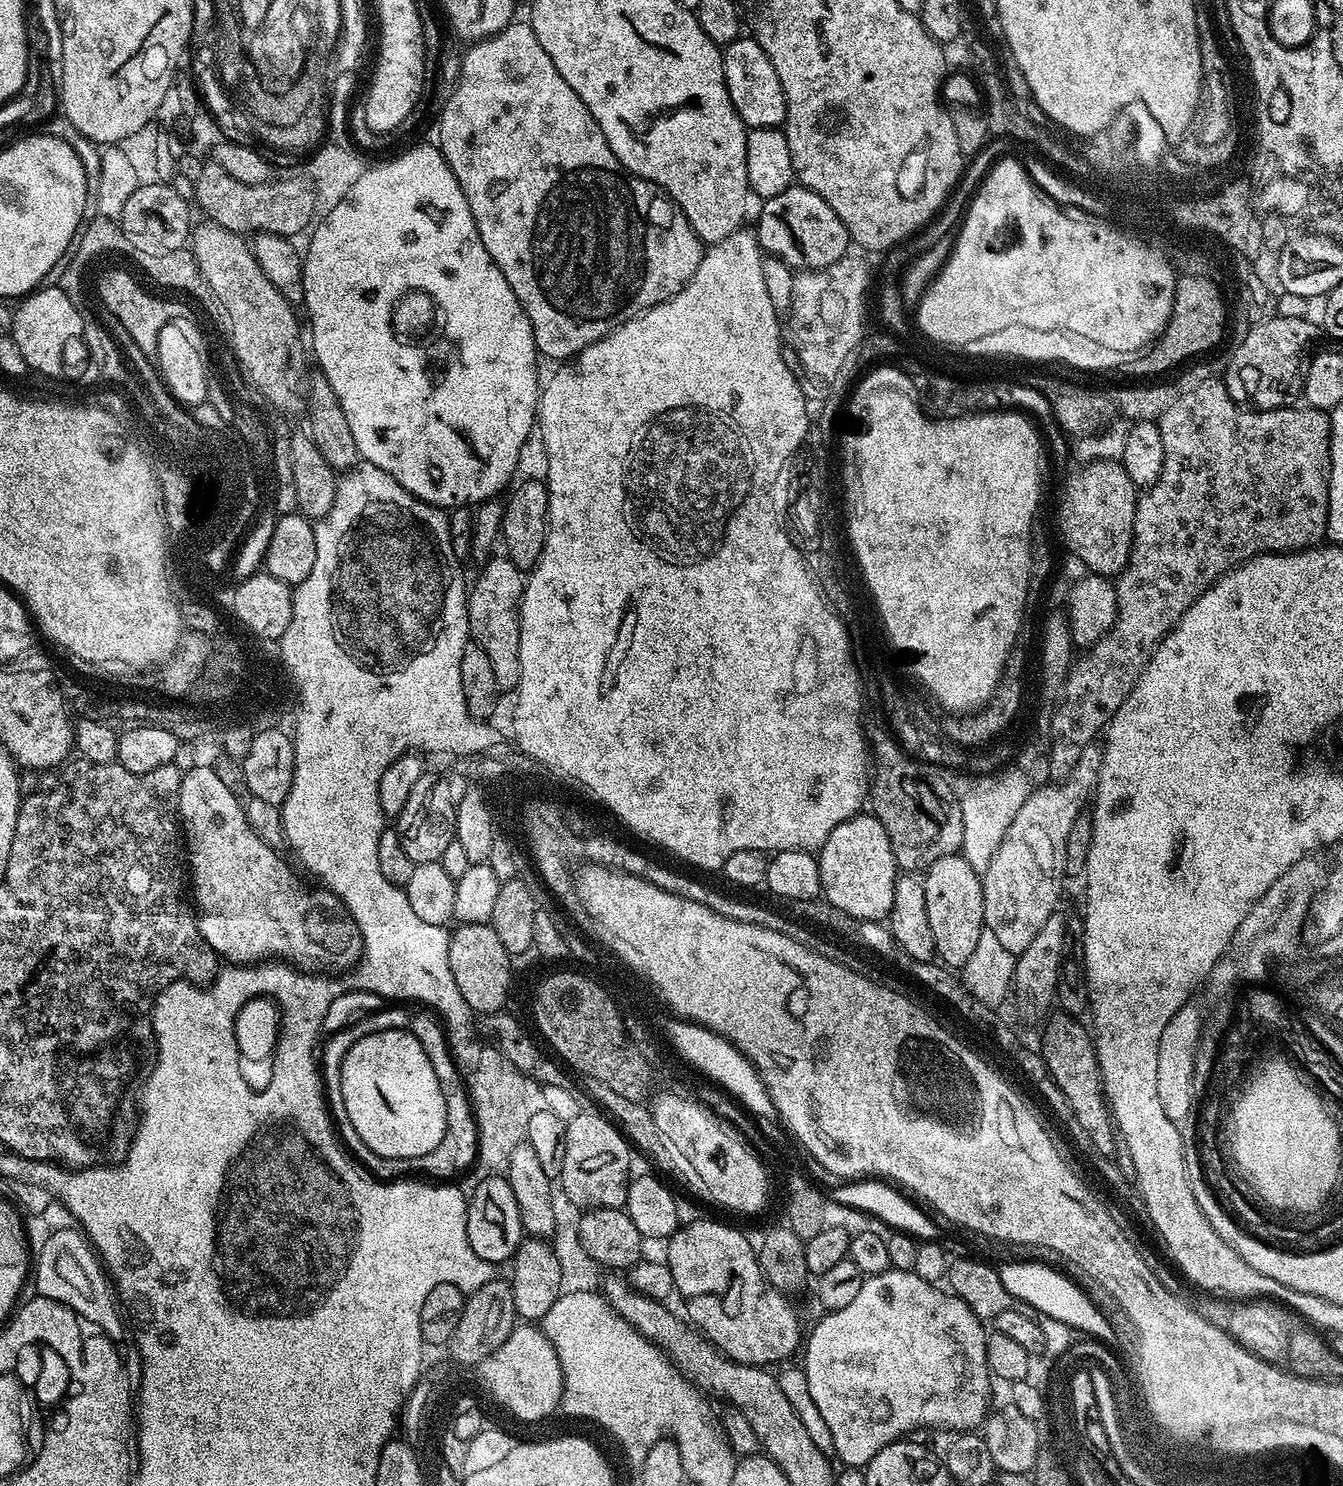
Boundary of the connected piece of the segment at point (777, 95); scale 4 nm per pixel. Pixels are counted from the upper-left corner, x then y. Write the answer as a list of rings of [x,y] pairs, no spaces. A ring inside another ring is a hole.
[[[744,34],[739,40],[726,45],[723,54],[724,85],[742,122],[749,129],[780,128],[786,118],[786,98],[778,70],[774,70],[774,62],[770,62],[766,50],[762,50],[760,43],[751,35]]]

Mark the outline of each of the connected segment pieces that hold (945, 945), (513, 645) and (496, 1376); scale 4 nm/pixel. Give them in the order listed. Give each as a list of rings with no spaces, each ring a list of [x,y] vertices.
[[[962,854],[938,858],[923,873],[926,890],[926,914],[930,917],[930,930],[934,933],[934,946],[939,963],[952,970],[963,969],[977,949],[978,938],[985,928],[983,912],[983,886],[980,874],[966,862]]]
[[[499,554],[493,555],[491,558],[483,561],[484,569],[476,576],[476,581],[471,581],[470,587],[467,589],[468,593],[468,630],[471,639],[481,648],[486,650],[486,658],[490,658],[490,667],[494,670],[494,682],[498,682],[498,686],[502,690],[515,690],[520,687],[520,599],[524,593],[524,581],[526,579],[525,573],[518,566],[514,566],[514,562],[510,562],[507,555]]]
[[[524,1322],[512,1329],[512,1333],[478,1366],[478,1372],[488,1387],[488,1392],[501,1404],[505,1413],[516,1411],[522,1416],[540,1416],[548,1412],[559,1395],[562,1366],[558,1354],[546,1338],[543,1327]]]

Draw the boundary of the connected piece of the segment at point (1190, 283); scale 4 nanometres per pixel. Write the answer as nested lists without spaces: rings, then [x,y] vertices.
[[[1184,280],[1180,284],[1176,313],[1169,318],[1159,339],[1131,363],[1131,371],[1136,371],[1140,378],[1156,378],[1166,372],[1172,361],[1180,360],[1180,357],[1196,352],[1199,348],[1208,347],[1220,334],[1221,315],[1219,296],[1208,281]]]

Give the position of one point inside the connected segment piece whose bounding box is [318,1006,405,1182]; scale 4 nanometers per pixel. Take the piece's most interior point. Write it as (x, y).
(330, 1059)

